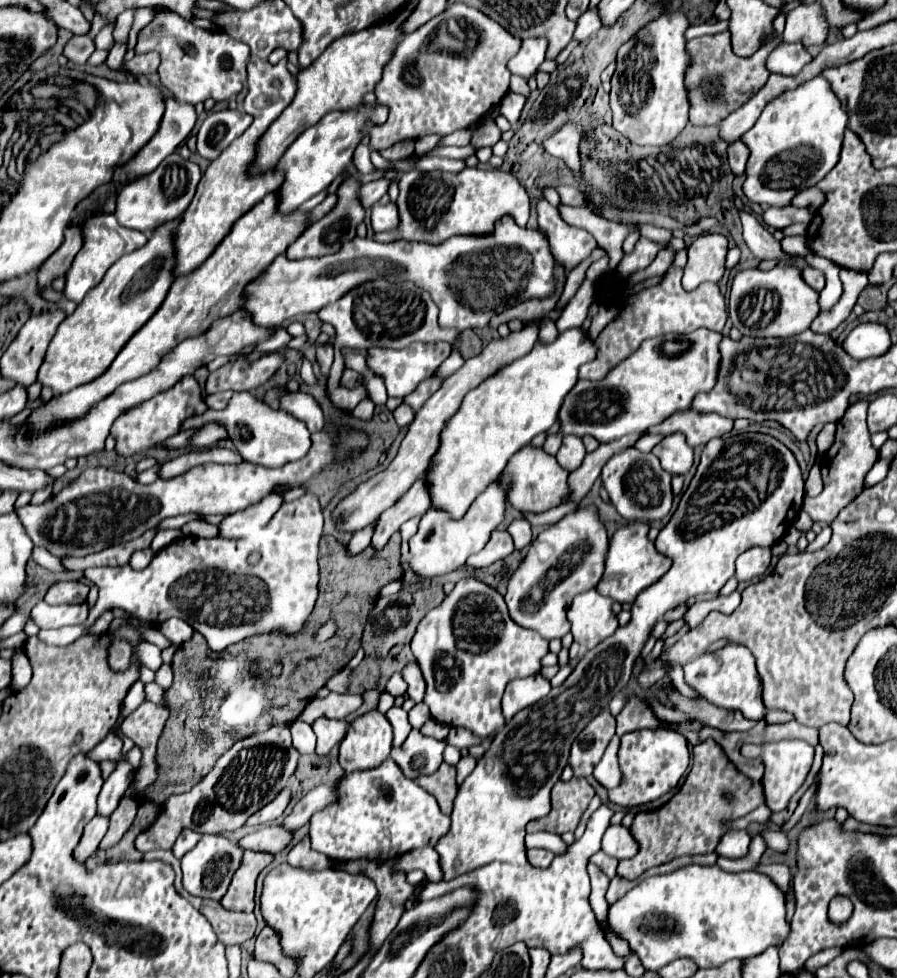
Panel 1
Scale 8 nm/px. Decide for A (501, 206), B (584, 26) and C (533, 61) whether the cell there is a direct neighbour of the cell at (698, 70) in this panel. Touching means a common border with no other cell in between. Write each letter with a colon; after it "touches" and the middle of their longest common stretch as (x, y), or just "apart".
A: apart
B: apart
C: apart

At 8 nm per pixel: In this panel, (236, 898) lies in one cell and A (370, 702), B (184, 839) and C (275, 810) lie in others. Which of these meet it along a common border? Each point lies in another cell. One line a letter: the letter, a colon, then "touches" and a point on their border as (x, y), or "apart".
A: apart
B: apart
C: apart

